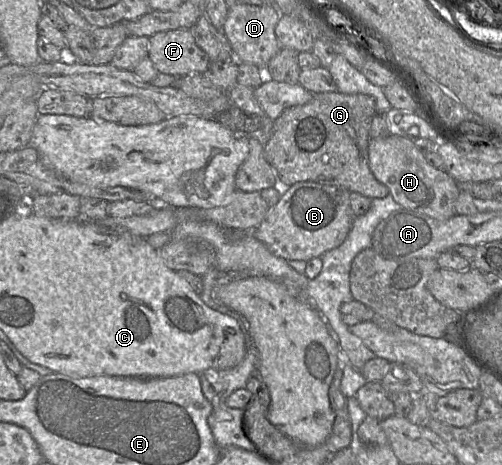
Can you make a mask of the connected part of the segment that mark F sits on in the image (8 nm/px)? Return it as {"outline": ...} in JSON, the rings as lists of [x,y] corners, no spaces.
{"outline":[[[190,28],[168,30],[150,36],[147,57],[159,73],[175,77],[202,74],[210,64],[208,55],[198,47]]]}

